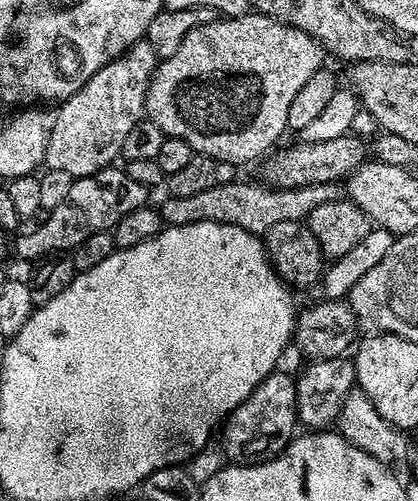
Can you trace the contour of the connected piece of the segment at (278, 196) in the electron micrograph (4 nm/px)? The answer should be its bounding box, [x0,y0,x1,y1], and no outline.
[160,180,343,236]

